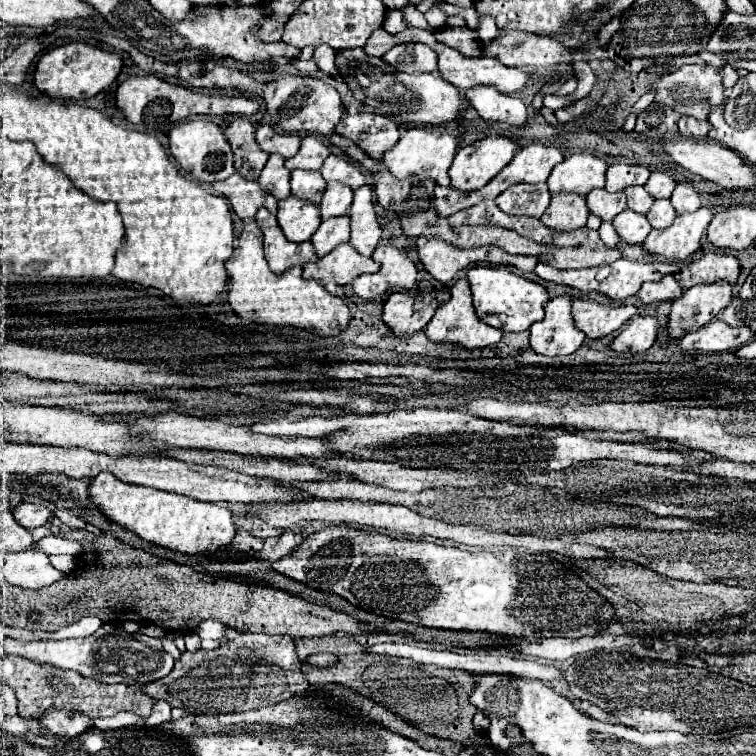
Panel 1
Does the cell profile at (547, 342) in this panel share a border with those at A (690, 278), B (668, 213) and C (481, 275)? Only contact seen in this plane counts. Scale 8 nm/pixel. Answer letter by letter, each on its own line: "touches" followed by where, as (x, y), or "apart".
A: apart
B: apart
C: touches (542, 317)

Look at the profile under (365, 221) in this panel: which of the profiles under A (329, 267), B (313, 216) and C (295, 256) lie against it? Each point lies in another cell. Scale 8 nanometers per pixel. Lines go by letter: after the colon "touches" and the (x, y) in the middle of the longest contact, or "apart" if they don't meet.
A: touches (357, 250)
B: apart
C: apart

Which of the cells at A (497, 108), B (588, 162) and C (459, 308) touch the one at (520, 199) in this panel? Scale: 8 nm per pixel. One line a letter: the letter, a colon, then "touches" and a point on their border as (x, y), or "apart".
A: apart
B: touches (547, 188)
C: apart

